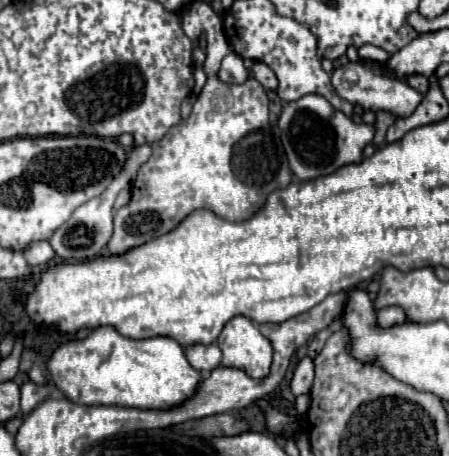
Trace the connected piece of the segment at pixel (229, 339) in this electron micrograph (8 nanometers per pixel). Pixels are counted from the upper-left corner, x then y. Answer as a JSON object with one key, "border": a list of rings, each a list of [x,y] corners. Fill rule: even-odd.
{"border":[[[236,316],[226,322],[216,344],[222,350],[222,366],[244,370],[256,380],[262,380],[270,374],[274,350],[252,320]]]}

